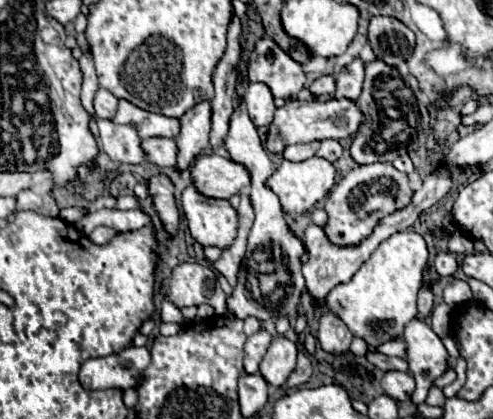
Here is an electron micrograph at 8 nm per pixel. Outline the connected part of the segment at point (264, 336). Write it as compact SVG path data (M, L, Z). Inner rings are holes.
M266 329L254 333L252 337L248 337L246 345L244 345L244 373L248 375L256 375L258 373L258 363L262 361L262 355L266 355L268 347L270 347L270 333Z

